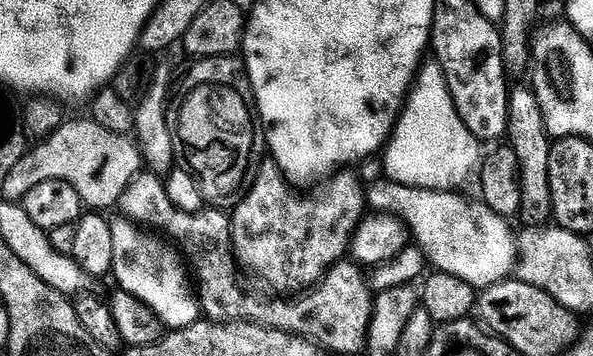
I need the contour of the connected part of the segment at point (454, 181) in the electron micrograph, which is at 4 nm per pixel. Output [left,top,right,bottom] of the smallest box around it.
[385,64,481,191]

